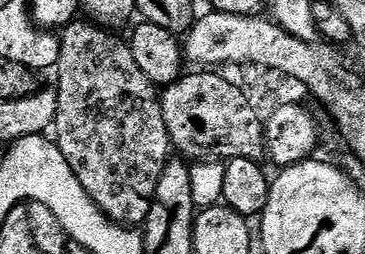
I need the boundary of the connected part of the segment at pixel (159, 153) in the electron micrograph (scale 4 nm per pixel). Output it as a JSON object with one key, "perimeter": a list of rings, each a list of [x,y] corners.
{"perimeter":[[[82,22],[70,23],[60,31],[58,105],[52,135],[94,204],[113,223],[134,229],[145,224],[160,173],[172,155],[160,91],[136,65],[125,38],[117,39],[93,22]]]}

